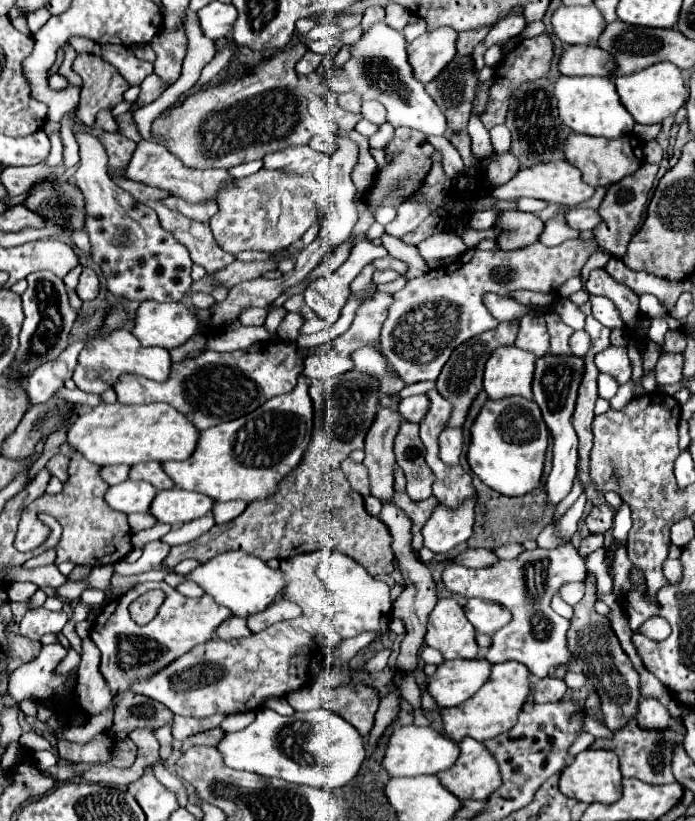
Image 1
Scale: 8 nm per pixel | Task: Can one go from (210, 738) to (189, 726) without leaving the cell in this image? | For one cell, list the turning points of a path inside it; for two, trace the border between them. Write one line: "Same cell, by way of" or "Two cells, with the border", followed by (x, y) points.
Two cells, with the border (179, 744), (182, 744), (187, 738), (190, 738), (195, 734), (200, 734), (201, 732), (206, 732), (207, 730), (212, 730), (220, 727)

